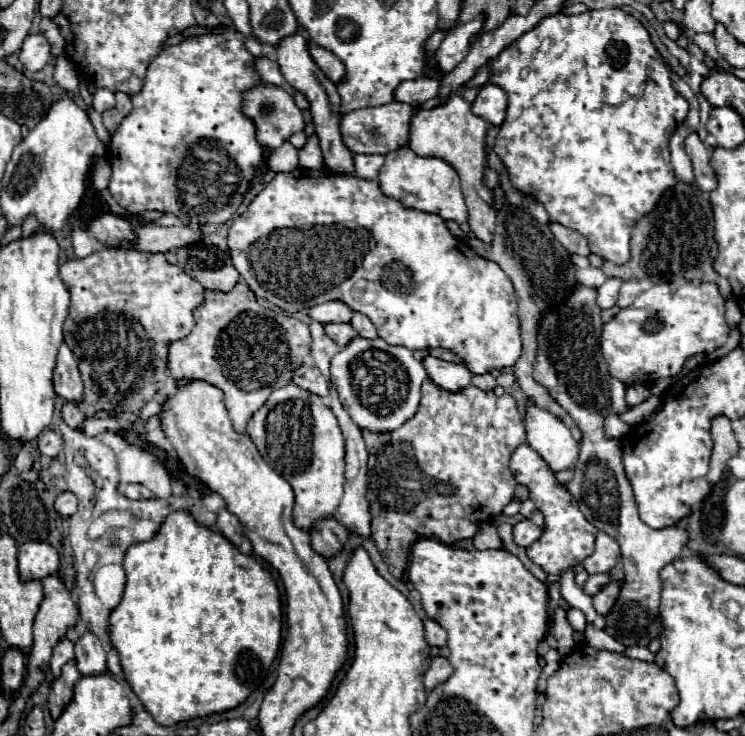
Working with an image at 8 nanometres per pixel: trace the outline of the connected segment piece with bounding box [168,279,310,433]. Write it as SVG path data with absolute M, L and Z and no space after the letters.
M240 279L236 287L228 293L208 289L204 293L204 303L194 309L194 319L196 319L196 325L192 333L184 339L170 343L168 369L172 377L176 379L176 383L184 383L190 379L202 379L222 389L226 397L226 411L232 419L232 425L236 431L242 433L250 415L254 415L254 411L262 407L262 403L274 391L274 385L278 389L290 383L294 371L302 365L304 357L310 353L310 331L302 321L290 315L260 307L250 287L246 287L244 279Z

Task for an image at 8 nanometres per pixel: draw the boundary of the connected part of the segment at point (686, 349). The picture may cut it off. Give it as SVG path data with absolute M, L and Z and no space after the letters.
M690 281L684 283L660 283L648 291L642 291L636 301L622 309L614 319L610 319L602 329L602 355L608 363L608 371L612 377L622 383L646 383L646 377L672 377L678 375L688 357L696 353L712 353L722 347L728 339L728 323L726 323L726 299L720 295L716 283L700 283L694 285Z

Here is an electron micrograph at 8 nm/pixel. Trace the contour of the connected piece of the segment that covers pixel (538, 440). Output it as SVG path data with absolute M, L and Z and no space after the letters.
M528 405L526 411L526 435L528 435L528 445L538 451L538 455L548 463L552 473L560 473L560 471L568 471L574 469L578 463L578 455L580 455L580 443L572 437L570 429L554 415L550 415L548 411L542 411L534 405Z

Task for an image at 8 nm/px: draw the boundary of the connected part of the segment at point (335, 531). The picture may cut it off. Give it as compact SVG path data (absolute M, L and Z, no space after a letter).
M324 517L324 519L318 519L312 529L310 529L310 543L312 543L312 549L320 555L324 555L326 559L334 557L336 553L340 553L340 549L344 547L348 539L348 531L346 527L336 521L334 517Z

